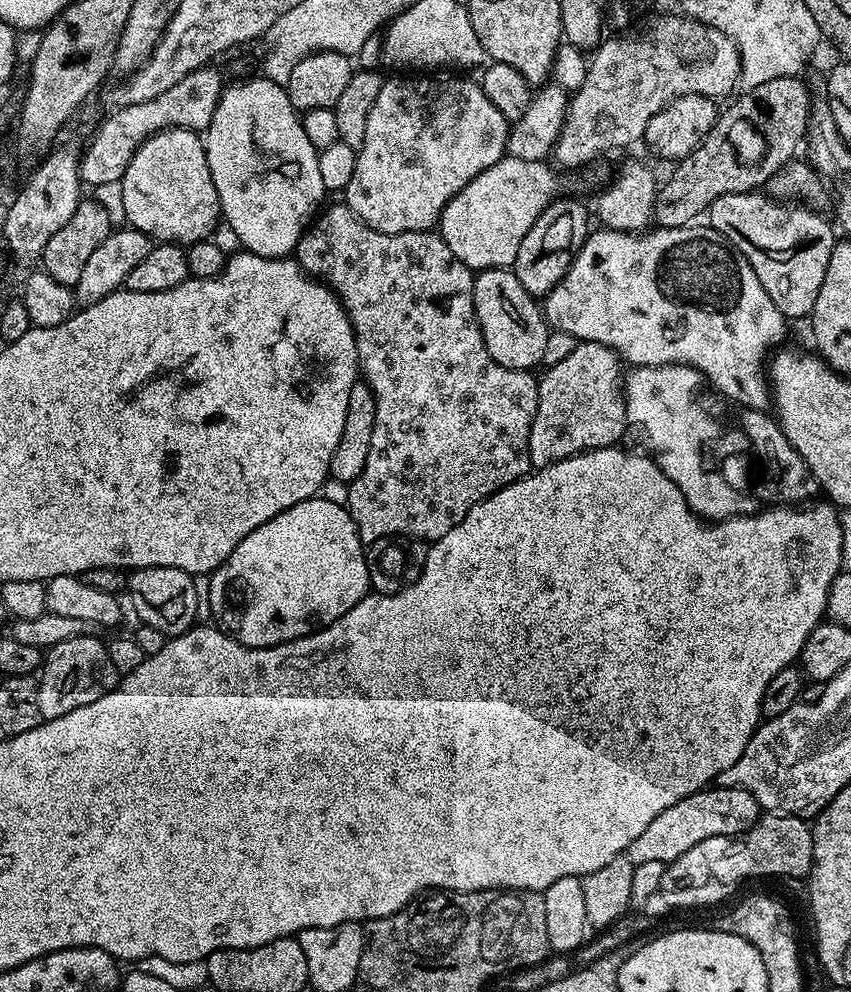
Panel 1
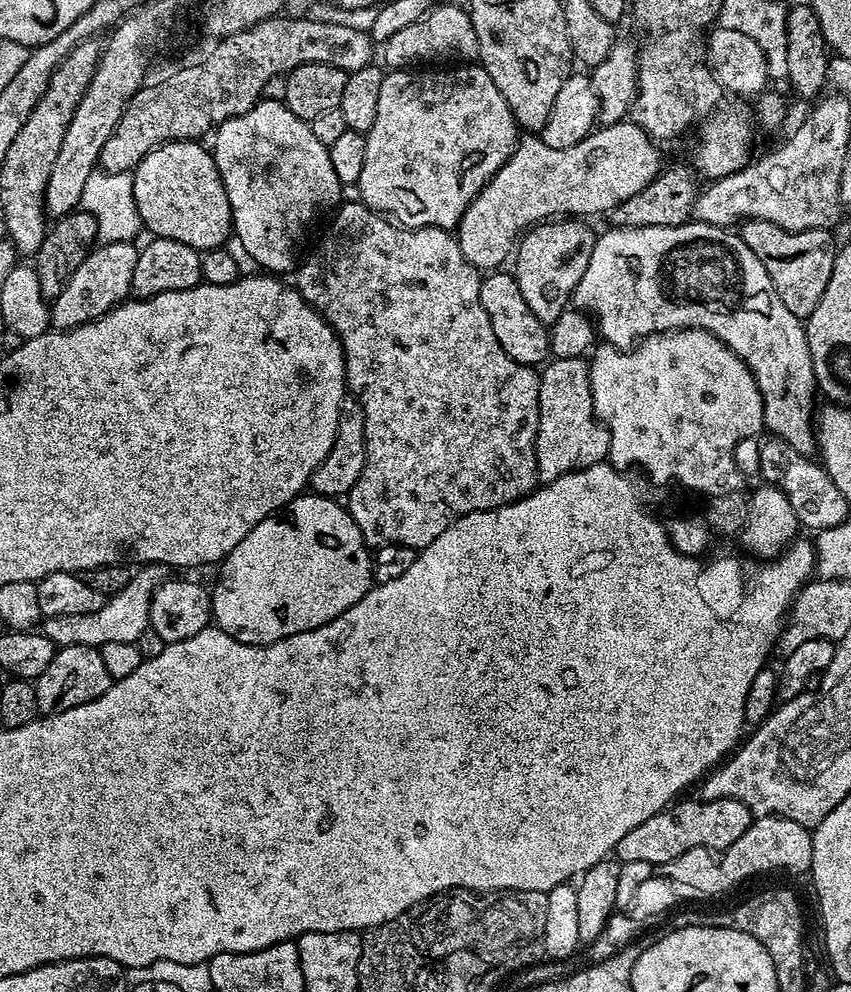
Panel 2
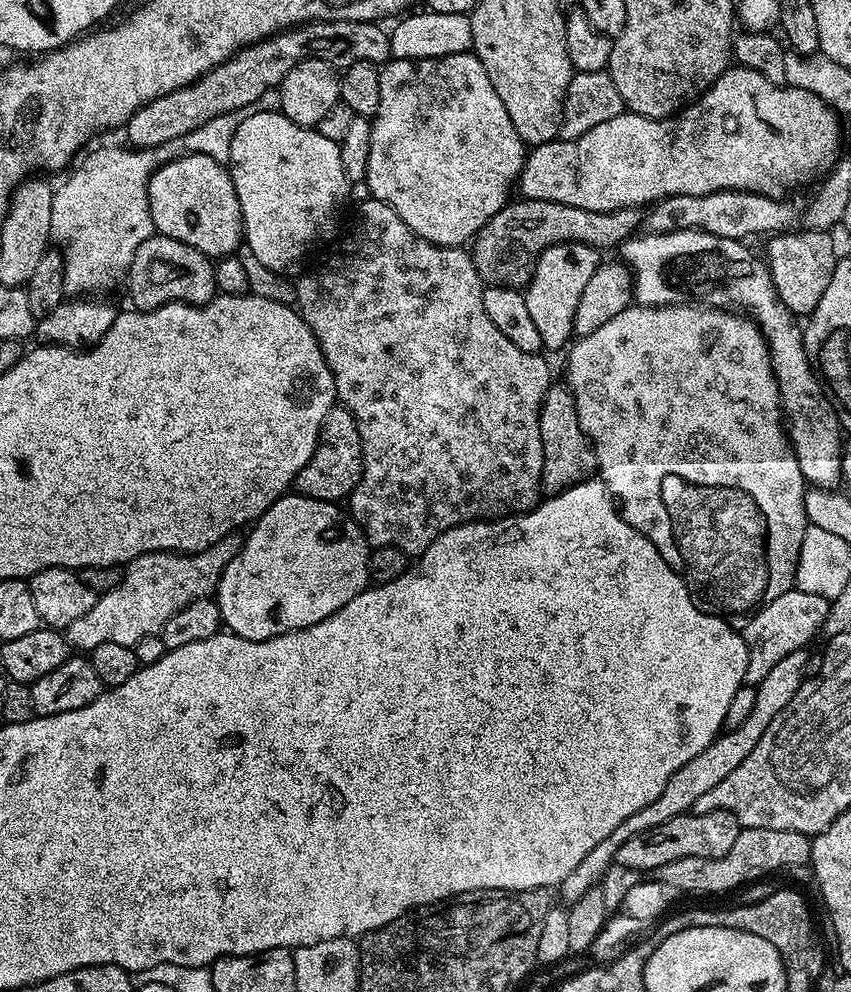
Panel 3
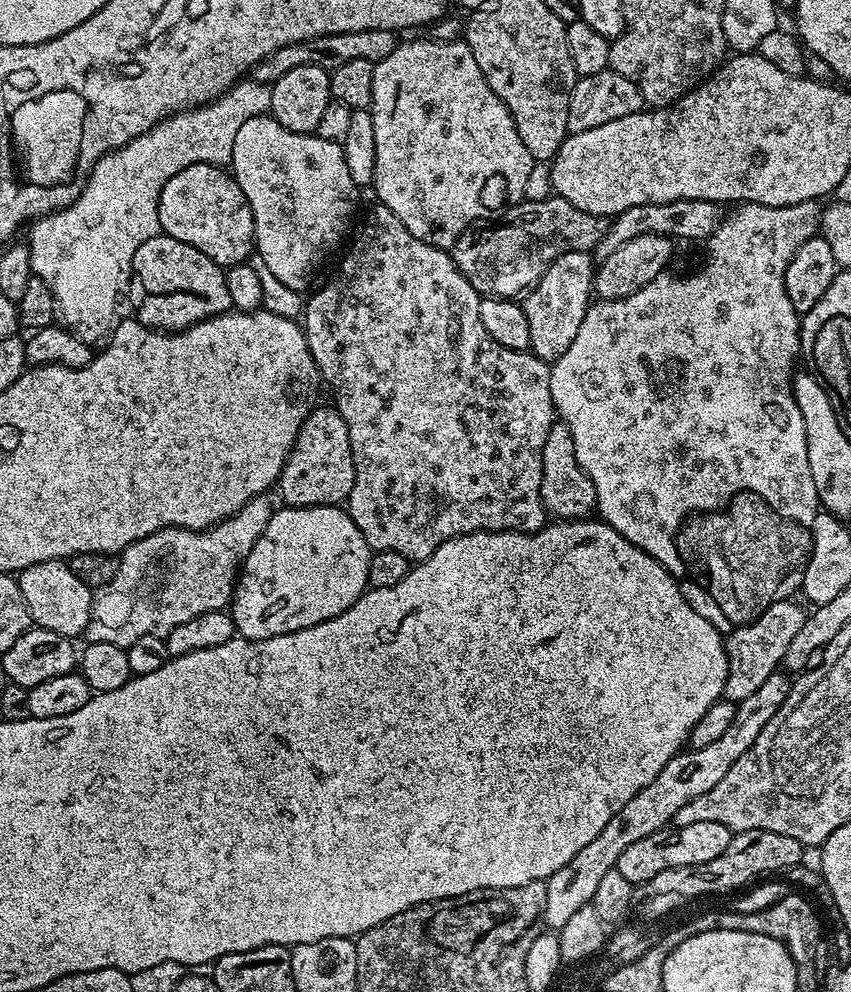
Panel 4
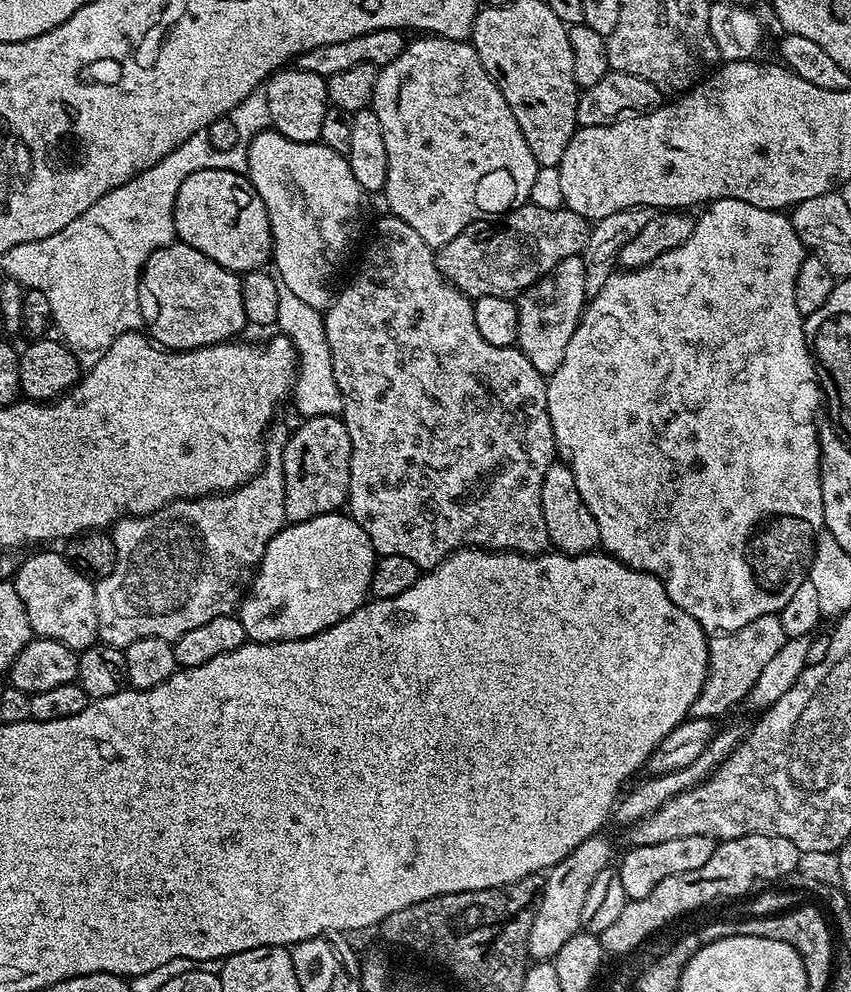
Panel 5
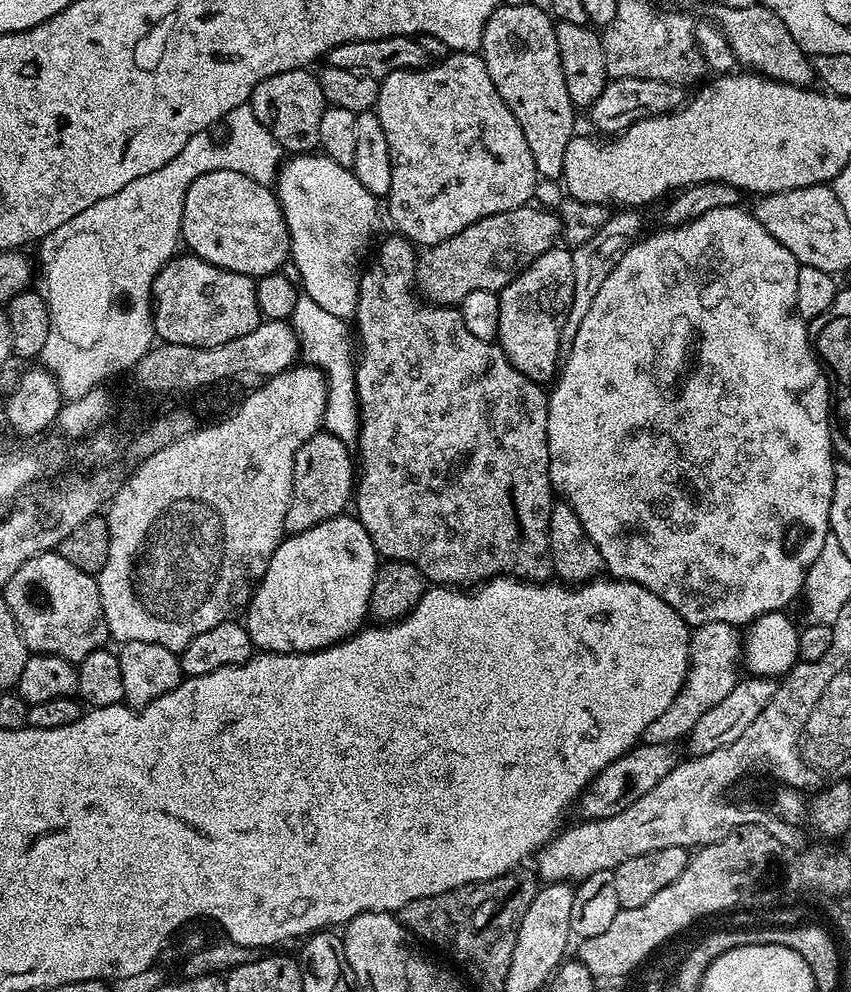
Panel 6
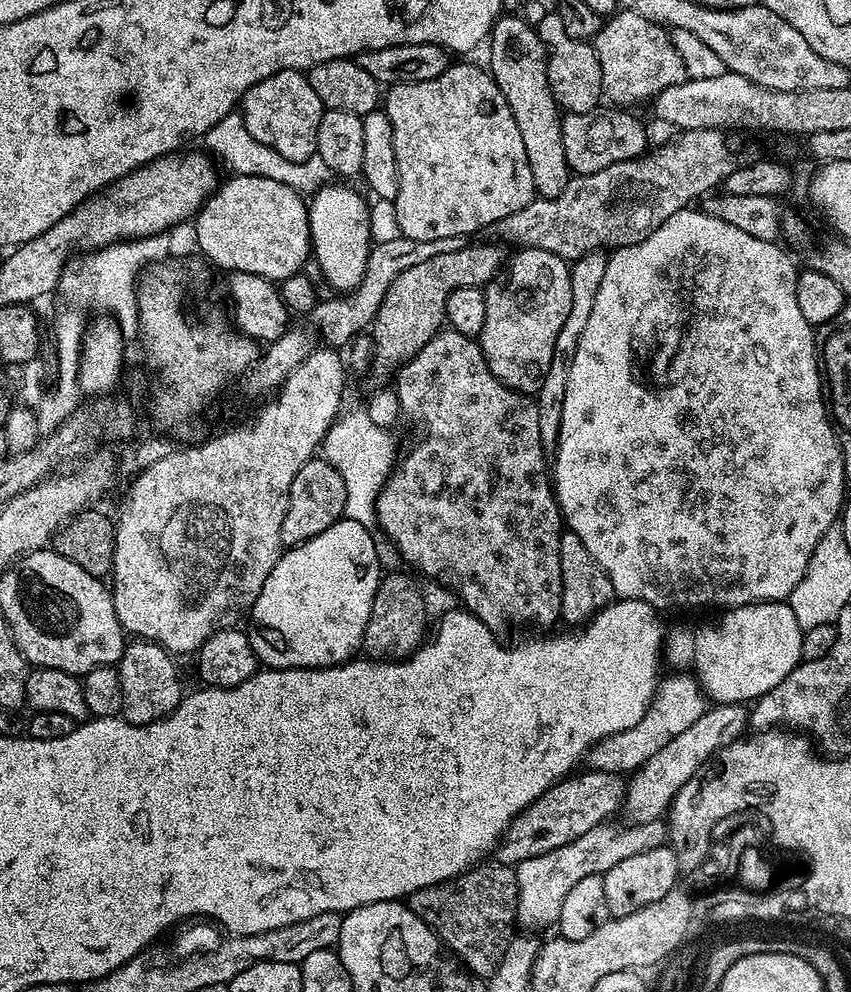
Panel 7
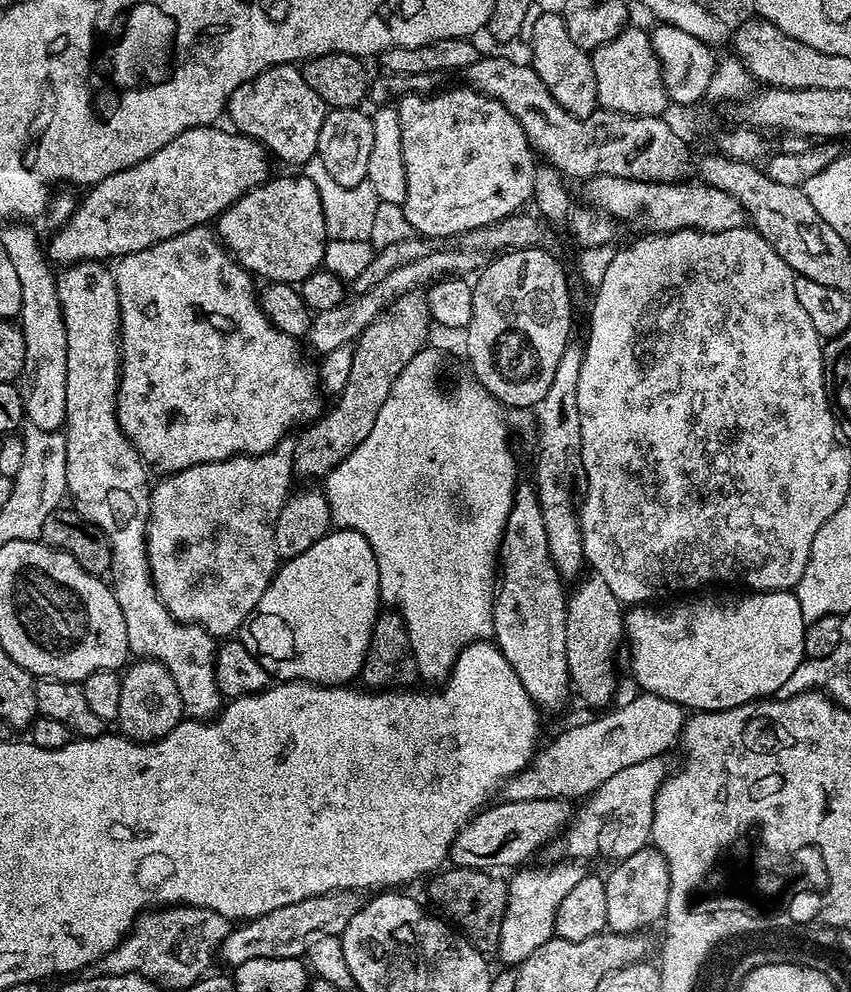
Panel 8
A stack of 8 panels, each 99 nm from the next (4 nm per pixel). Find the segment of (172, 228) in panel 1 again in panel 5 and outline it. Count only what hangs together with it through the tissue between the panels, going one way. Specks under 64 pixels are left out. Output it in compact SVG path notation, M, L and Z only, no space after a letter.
M203 168L190 174L178 186L172 213L179 243L202 250L206 258L234 273L263 269L271 261L270 214L266 214L266 202L258 198L247 175L221 168Z

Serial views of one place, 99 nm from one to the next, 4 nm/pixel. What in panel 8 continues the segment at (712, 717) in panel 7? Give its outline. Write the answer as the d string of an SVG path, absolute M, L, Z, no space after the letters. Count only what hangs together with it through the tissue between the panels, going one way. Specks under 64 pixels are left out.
M651 756L646 758L646 762L638 762L634 766L625 766L623 770L618 770L614 778L606 778L606 782L602 782L602 786L598 786L596 791L581 803L585 804L575 809L570 823L565 827L562 833L564 852L568 855L565 857L580 862L585 859L583 856L612 856L611 859L617 861L649 847L654 822L654 798L670 772L664 762L661 757Z

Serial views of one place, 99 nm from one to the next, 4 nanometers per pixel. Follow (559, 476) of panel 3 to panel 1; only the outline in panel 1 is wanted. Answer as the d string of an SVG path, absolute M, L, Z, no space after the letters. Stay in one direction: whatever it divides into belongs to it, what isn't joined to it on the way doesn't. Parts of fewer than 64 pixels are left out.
M589 340L577 343L574 350L570 350L570 354L566 354L566 358L562 358L562 362L557 364L547 365L546 371L548 373L543 377L542 375L538 380L538 410L534 414L534 422L530 426L530 438L528 439L528 453L532 459L532 468L539 470L542 468L549 468L554 462L562 462L571 456L577 456L583 452L589 452L595 448L610 448L621 443L620 440L624 436L624 431L630 428L630 421L628 418L628 411L624 405L624 393L622 391L622 361L612 348L607 348L601 344L595 344Z

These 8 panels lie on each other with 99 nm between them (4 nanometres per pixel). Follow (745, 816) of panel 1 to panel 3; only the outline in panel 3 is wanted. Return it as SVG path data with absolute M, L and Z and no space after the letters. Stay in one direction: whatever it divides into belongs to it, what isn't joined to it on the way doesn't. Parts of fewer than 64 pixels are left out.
M710 810L709 812L689 812L678 818L670 818L670 822L662 822L662 826L654 826L642 834L634 834L627 842L618 846L615 863L630 866L630 870L641 874L655 873L658 866L666 866L666 862L678 862L678 858L722 858L740 833L740 823L733 812L726 810Z

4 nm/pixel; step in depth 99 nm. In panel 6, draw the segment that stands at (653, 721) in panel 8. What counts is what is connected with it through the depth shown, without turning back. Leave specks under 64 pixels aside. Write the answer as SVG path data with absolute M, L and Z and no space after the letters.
M710 622L701 624L688 637L690 646L690 658L688 659L688 673L684 679L684 685L679 694L670 702L670 706L665 712L648 727L646 740L649 744L676 744L683 741L689 732L694 730L694 722L706 714L706 710L711 710L713 706L718 706L730 690L734 690L736 681L742 676L742 636L733 625L726 622Z

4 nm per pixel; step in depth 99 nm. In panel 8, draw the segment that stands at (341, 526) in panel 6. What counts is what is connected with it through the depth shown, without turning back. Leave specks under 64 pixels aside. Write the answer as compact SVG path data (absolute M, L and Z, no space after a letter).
M349 528L329 530L321 540L314 542L314 546L310 546L310 550L302 550L302 554L298 554L293 560L283 561L277 567L276 575L272 577L266 594L262 594L262 598L258 598L258 606L254 606L254 610L250 610L250 614L244 620L244 625L240 627L238 639L246 646L246 650L250 650L250 654L254 654L254 658L258 658L258 662L262 662L269 677L275 678L277 681L302 680L305 684L344 686L359 677L366 658L366 650L370 646L370 634L374 630L376 617L380 615L381 611L378 562L374 562L374 550L370 550L370 542L366 538L362 538L362 534Z

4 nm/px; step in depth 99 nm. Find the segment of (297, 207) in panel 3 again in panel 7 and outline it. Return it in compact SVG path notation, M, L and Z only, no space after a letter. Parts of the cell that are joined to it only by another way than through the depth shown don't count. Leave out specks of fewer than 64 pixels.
M329 182L323 187L315 189L313 200L308 204L308 225L312 235L312 256L314 264L320 267L320 272L324 275L324 280L335 291L340 294L350 293L362 282L366 274L366 264L368 254L372 250L374 243L374 229L370 226L371 214L369 212L369 201L364 201L352 188L343 188L343 183Z

